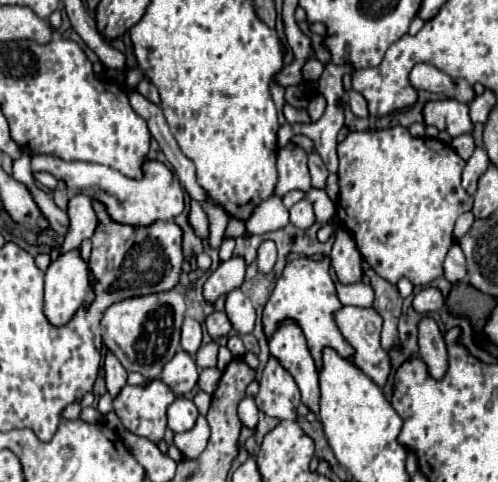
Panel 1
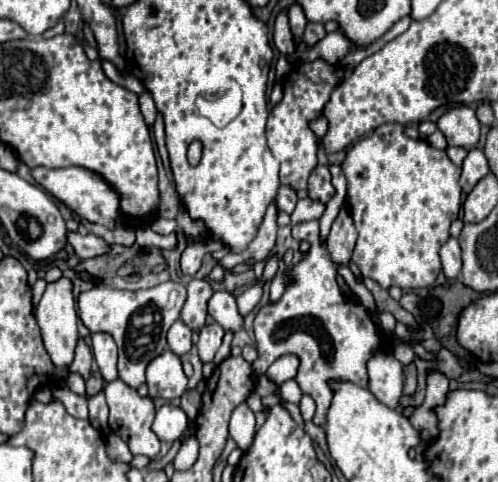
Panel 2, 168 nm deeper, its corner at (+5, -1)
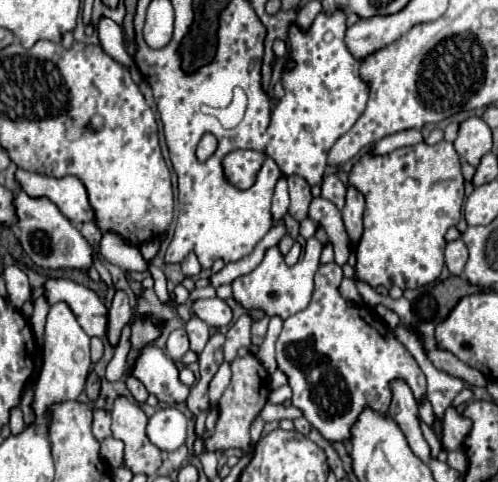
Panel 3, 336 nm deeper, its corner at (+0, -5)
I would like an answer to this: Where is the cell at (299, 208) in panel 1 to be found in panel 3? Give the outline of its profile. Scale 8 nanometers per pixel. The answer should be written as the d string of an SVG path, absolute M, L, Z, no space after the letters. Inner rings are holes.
M313 198L311 206L309 206L309 218L323 226L323 230L327 232L327 236L333 244L335 262L339 266L343 266L349 258L349 238L337 206L325 198Z

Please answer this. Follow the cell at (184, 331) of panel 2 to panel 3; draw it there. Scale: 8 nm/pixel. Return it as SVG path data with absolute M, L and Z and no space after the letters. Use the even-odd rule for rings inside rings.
M181 328L181 330L173 330L167 338L167 354L173 362L181 360L181 356L189 350L189 338L187 338L187 332Z

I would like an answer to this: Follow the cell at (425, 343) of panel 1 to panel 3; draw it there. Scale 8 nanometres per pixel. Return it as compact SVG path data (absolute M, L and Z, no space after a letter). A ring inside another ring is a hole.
M447 408L443 420L443 440L441 440L443 448L445 450L461 448L469 432L471 432L471 420L457 414L455 408Z

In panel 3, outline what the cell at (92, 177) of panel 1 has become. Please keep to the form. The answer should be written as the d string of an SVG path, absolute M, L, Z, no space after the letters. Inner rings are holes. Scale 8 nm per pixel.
M17 168L15 180L31 198L49 198L73 224L83 224L95 218L87 200L87 190L77 176L53 178Z

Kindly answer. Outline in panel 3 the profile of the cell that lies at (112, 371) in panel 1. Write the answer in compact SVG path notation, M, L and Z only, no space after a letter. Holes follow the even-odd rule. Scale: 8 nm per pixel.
M117 290L109 308L109 328L107 328L107 340L115 346L119 342L121 328L127 326L131 320L131 306L129 298L123 290Z

